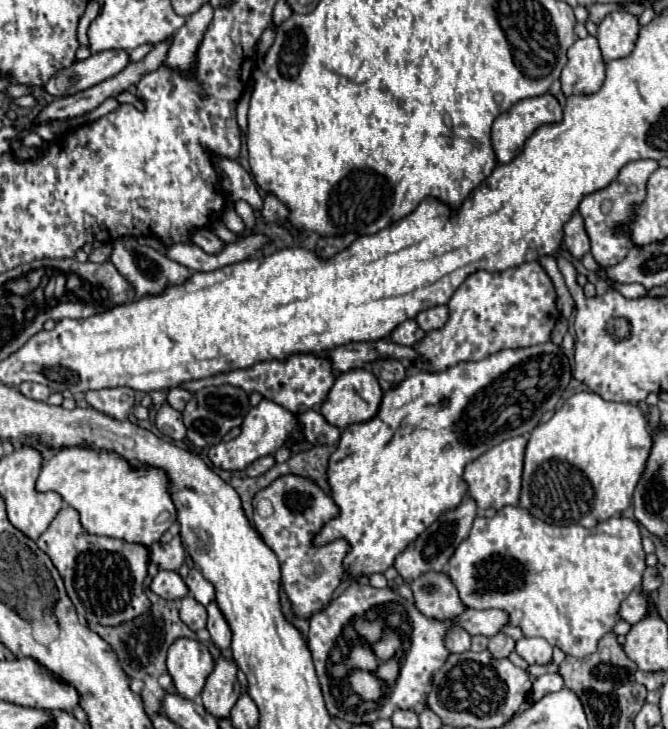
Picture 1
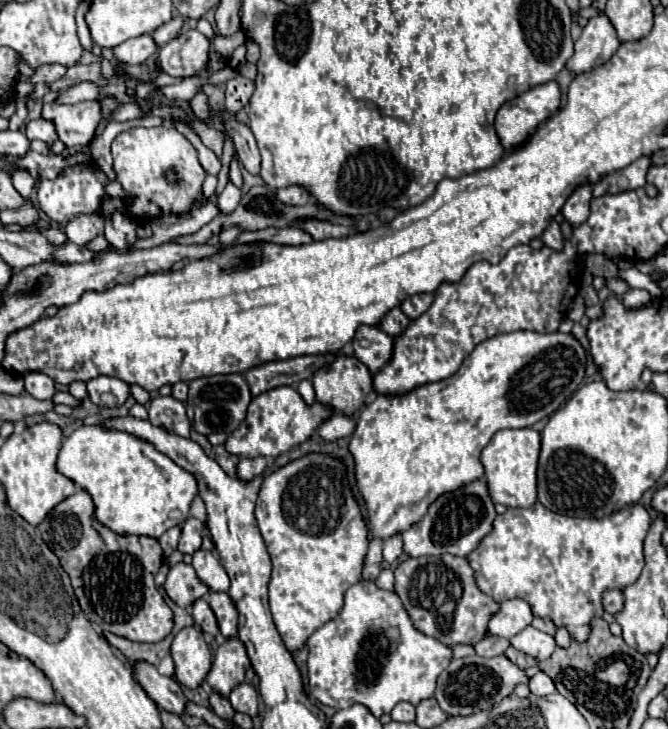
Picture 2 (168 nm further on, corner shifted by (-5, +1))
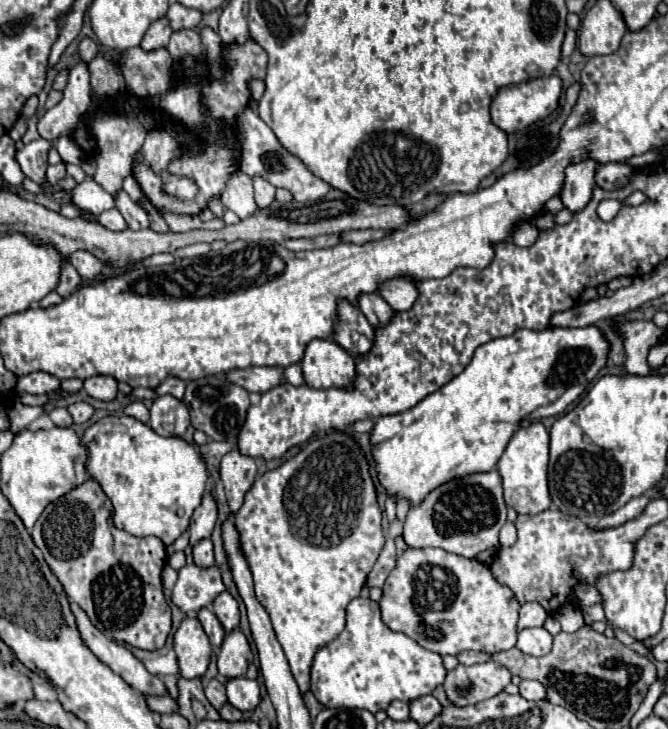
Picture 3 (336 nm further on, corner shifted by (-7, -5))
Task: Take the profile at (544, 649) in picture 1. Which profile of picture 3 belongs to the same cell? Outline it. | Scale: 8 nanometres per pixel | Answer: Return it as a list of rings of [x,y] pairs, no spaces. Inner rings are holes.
[[[530,627],[518,633],[516,647],[526,655],[546,655],[552,649],[552,635],[544,627]]]

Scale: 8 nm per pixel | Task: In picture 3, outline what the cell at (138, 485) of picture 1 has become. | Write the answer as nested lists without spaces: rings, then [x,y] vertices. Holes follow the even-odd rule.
[[[128,415],[102,417],[86,429],[82,443],[88,447],[86,469],[112,499],[118,529],[134,537],[154,535],[164,545],[172,545],[188,529],[208,481],[206,461],[194,443],[182,437],[162,437]]]

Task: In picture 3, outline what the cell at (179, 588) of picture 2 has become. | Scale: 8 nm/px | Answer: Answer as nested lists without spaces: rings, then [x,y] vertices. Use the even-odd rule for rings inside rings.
[[[184,565],[178,571],[178,581],[172,589],[170,599],[184,613],[190,613],[190,611],[198,611],[202,607],[212,605],[214,597],[224,589],[226,587],[222,583],[218,565],[212,565],[212,567]]]

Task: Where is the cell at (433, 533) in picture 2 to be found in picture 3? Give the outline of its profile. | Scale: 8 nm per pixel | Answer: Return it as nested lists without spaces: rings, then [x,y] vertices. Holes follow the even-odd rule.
[[[496,469],[456,477],[432,489],[418,505],[412,505],[404,521],[408,547],[440,547],[462,557],[476,557],[480,551],[498,547],[498,531],[506,523],[502,479]]]

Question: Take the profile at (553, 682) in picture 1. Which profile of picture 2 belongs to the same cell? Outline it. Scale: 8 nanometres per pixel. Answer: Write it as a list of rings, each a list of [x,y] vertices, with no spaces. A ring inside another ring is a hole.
[[[540,671],[540,673],[536,673],[532,679],[530,679],[530,691],[534,693],[534,695],[550,695],[550,693],[556,693],[556,685],[554,685],[554,681],[544,673],[544,671]]]

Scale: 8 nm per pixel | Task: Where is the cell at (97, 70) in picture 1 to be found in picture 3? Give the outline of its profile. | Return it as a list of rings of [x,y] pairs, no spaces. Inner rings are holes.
[[[160,17],[160,19],[156,19],[156,21],[150,25],[150,29],[146,31],[140,47],[144,47],[146,51],[166,47],[168,41],[170,41],[170,35],[172,35],[172,27],[170,27],[168,19],[166,19],[166,17]]]

